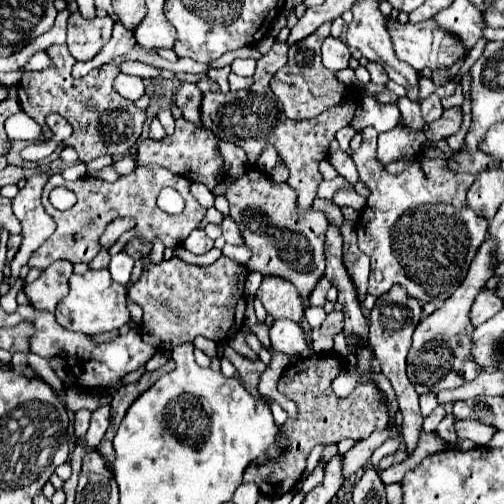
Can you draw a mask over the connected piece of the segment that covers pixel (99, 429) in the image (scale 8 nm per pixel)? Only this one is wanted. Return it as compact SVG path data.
M102 406L92 412L90 428L86 432L86 444L90 450L94 450L102 442L106 430L108 430L108 424L110 424L110 408L108 406Z

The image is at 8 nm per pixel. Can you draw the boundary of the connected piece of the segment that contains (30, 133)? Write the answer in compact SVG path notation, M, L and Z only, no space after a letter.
M18 112L12 118L6 120L6 134L12 140L30 140L36 142L42 138L40 134L40 126L36 122L32 122L32 118L28 118L28 114Z

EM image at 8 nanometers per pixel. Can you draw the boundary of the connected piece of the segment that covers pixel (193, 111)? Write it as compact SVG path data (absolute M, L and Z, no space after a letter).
M184 82L176 90L176 106L182 110L184 118L196 126L200 126L200 98L202 92L196 84L190 82Z

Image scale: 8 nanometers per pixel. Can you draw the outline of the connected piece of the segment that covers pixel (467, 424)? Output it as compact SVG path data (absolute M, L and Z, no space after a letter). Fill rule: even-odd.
M456 418L454 428L456 428L458 438L472 440L476 446L488 446L490 438L496 432L496 430L488 430L488 426L484 426L482 422L476 422L470 418Z

